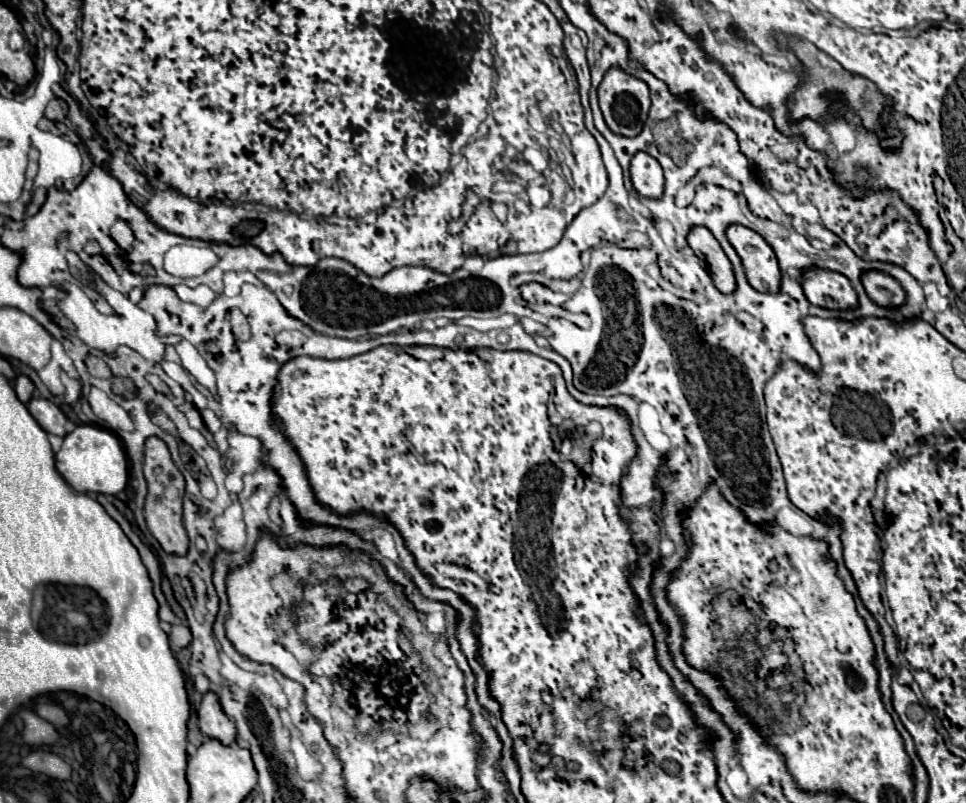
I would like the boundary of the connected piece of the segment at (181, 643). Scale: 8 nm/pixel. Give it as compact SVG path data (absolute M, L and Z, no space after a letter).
M172 625L170 627L170 641L178 647L188 647L192 643L192 631L186 625Z

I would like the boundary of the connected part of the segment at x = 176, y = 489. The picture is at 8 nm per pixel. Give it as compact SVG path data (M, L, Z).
M150 437L146 441L144 449L144 477L148 483L148 495L146 495L146 523L150 533L158 539L160 547L170 555L186 555L188 553L188 533L182 521L182 497L184 497L184 477L178 471L178 467L172 461L172 455L168 451L168 445L160 437Z

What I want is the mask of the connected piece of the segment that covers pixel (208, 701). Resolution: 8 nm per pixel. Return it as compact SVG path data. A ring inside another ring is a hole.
M212 691L202 697L202 703L198 707L198 725L204 735L218 739L222 745L232 745L236 739L236 725L222 711L220 697Z

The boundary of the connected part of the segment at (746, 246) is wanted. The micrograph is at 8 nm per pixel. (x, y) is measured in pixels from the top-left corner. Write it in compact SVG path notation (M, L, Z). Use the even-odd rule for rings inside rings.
M728 225L726 237L742 259L748 283L762 293L776 293L780 287L780 267L772 247L744 225Z

